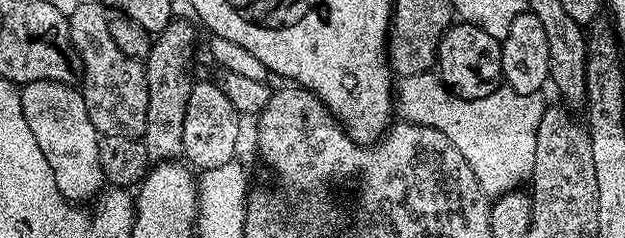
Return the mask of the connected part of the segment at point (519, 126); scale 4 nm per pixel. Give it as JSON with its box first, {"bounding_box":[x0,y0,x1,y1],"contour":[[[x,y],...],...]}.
{"bounding_box":[395,72,547,199],"contour":[[[430,72],[419,76],[407,76],[400,79],[395,86],[395,110],[404,121],[423,124],[427,128],[435,128],[459,148],[463,160],[471,164],[471,172],[475,172],[475,180],[479,180],[479,188],[488,194],[490,199],[506,194],[508,190],[518,189],[521,181],[528,179],[535,164],[535,136],[539,132],[539,120],[543,120],[543,112],[547,105],[541,94],[520,94],[510,86],[502,85],[491,96],[482,98],[460,98],[454,94],[436,73]]]}

